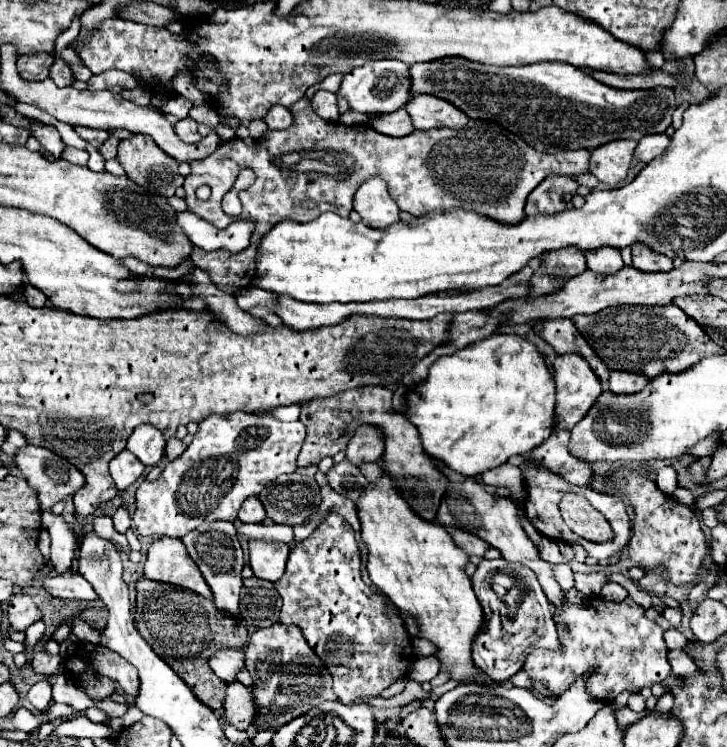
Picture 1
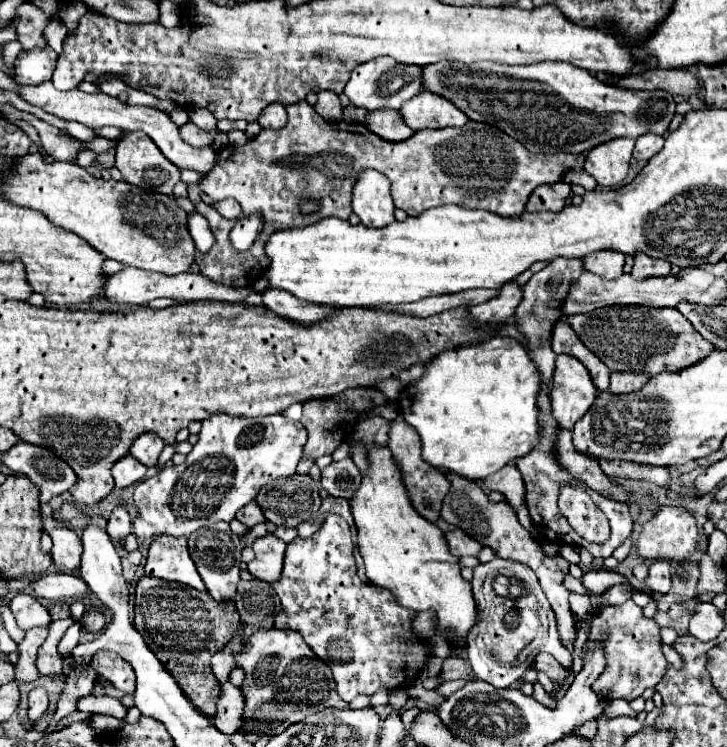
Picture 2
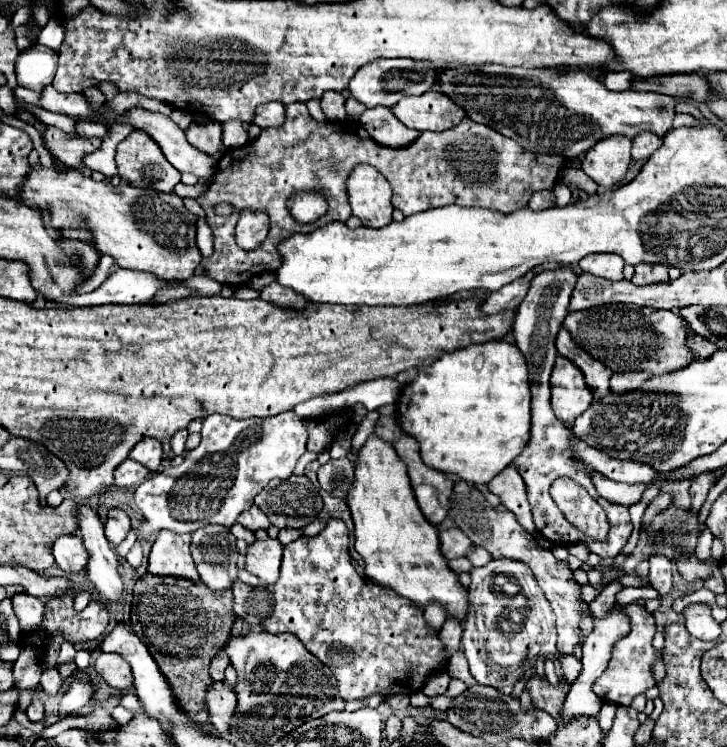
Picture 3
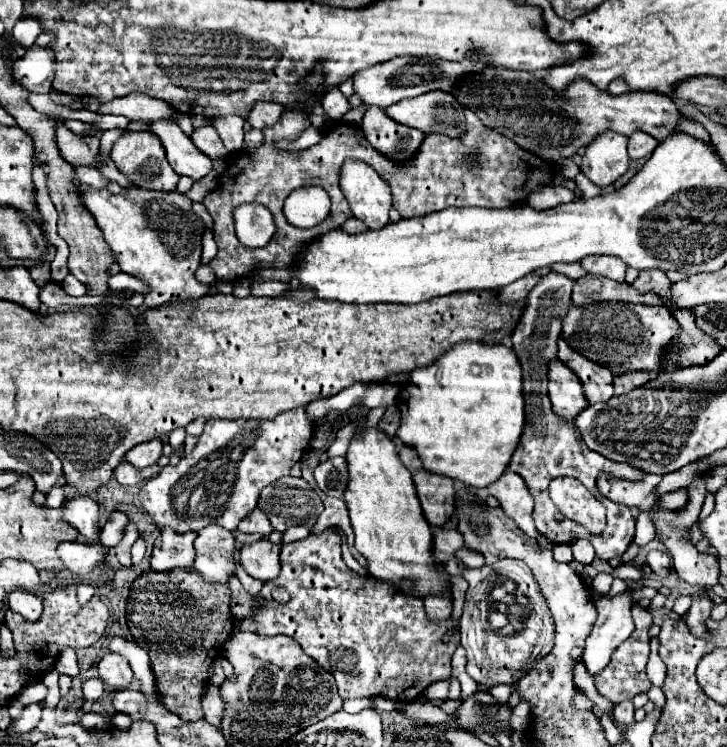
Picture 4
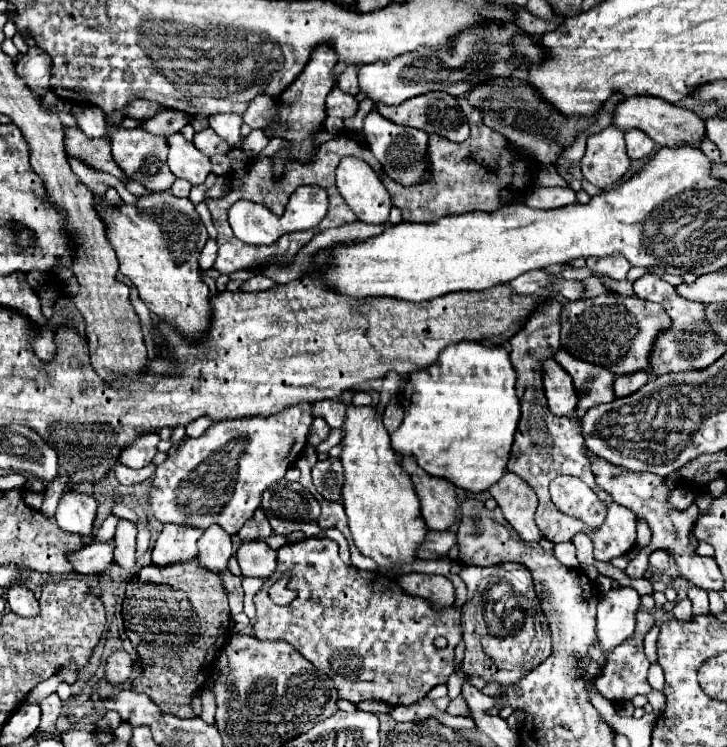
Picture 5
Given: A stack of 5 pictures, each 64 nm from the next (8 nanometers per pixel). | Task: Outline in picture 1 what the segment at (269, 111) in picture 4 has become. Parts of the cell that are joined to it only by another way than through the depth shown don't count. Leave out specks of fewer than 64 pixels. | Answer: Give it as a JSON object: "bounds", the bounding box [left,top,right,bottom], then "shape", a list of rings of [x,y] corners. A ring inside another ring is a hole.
{"bounds":[264,104,292,130],"shape":[[[276,104],[276,106],[272,106],[268,110],[264,122],[266,122],[268,130],[284,130],[284,128],[288,128],[292,124],[292,114],[290,114],[288,108]]]}

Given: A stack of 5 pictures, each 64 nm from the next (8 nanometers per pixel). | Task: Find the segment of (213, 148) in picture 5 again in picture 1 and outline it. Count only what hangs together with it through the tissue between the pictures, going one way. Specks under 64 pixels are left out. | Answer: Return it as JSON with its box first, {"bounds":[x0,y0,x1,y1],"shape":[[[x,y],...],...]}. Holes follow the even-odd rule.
{"bounds":[174,118,202,144],"shape":[[[192,118],[180,120],[180,122],[174,126],[174,130],[176,130],[176,134],[178,134],[178,138],[180,138],[182,142],[196,144],[196,142],[200,142],[200,138],[202,138],[202,134],[198,132],[198,124],[196,124]]]}

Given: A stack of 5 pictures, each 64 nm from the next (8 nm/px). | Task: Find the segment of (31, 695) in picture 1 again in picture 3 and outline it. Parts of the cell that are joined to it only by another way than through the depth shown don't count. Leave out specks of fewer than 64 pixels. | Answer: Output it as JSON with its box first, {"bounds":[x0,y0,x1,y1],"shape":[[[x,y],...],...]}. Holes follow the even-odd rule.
{"bounds":[26,698,44,722],"shape":[[[40,698],[32,700],[32,704],[26,708],[26,716],[30,722],[40,722],[44,718],[44,704],[40,702]]]}

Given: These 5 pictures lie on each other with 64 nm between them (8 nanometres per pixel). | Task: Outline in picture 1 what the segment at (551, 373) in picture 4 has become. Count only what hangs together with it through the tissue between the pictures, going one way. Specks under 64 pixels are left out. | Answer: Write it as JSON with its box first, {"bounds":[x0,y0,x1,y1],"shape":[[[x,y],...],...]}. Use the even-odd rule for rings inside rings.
{"bounds":[554,354,602,430],"shape":[[[562,354],[554,360],[556,426],[572,430],[596,402],[602,384],[578,354]]]}

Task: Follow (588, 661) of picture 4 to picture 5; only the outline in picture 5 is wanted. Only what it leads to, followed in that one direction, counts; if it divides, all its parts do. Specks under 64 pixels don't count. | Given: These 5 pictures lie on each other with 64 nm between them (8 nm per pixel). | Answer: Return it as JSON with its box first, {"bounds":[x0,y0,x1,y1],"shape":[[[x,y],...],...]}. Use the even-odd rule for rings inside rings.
{"bounds":[590,588,640,662],"shape":[[[614,588],[598,604],[598,642],[590,650],[596,662],[606,662],[608,650],[622,644],[634,632],[640,594],[634,588]]]}

